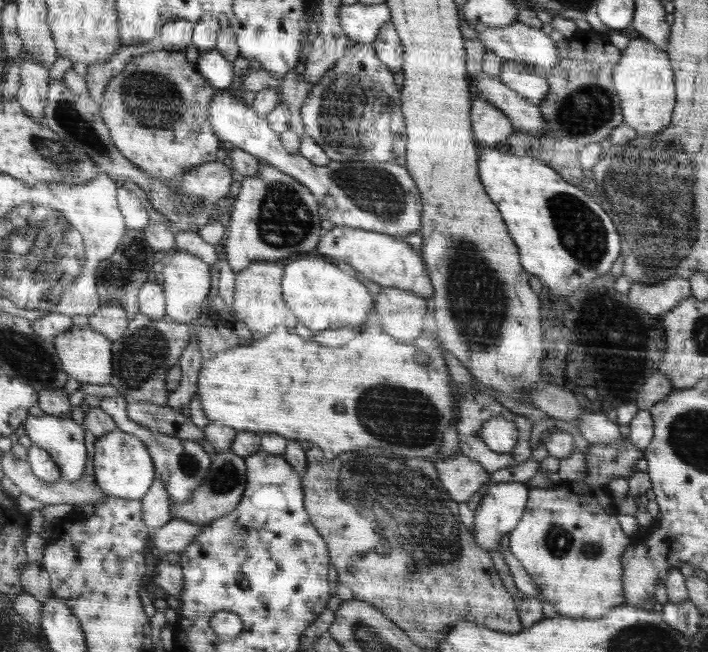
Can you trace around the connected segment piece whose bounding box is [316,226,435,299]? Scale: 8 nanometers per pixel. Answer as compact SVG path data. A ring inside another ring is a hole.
M334 226L326 231L321 242L316 248L322 257L335 262L344 260L357 272L366 278L378 283L384 288L398 288L432 299L435 296L432 280L426 272L424 256L403 238L390 236L386 233L350 228L346 226Z

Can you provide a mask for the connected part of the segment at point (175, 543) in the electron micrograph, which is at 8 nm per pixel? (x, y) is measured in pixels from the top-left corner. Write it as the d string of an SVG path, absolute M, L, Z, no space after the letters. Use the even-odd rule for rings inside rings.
M172 518L164 526L153 530L154 546L160 555L166 552L180 553L202 532L202 525Z

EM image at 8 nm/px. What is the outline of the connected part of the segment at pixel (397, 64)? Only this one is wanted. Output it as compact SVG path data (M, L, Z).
M391 21L380 27L376 40L372 43L378 58L393 73L400 72L403 65L403 46L396 28Z

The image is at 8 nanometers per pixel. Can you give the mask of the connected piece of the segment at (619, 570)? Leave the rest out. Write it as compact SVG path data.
M563 481L559 485L531 487L524 514L510 532L509 550L538 585L541 600L548 600L560 616L596 619L609 614L612 608L624 605L622 554L626 546L634 548L640 539L626 534L616 516L582 510L582 494L576 494L572 488L578 488L575 482Z

